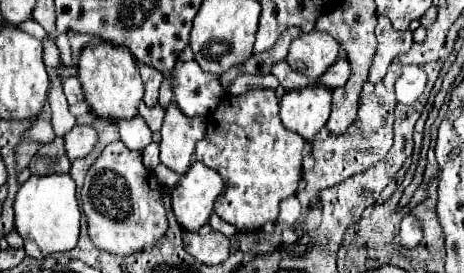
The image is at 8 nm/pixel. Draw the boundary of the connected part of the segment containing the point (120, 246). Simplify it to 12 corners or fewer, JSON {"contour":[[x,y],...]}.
{"contour":[[111,142],[81,204],[101,250],[127,256],[167,230],[163,186]]}

